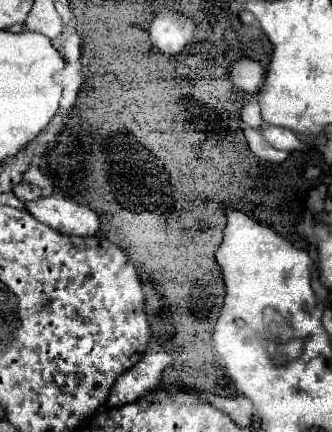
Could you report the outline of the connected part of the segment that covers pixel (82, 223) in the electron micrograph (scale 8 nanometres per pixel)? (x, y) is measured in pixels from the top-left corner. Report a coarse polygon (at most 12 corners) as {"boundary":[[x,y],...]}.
{"boundary":[[64,197],[26,209],[44,225],[78,237],[100,231],[98,215]]}

